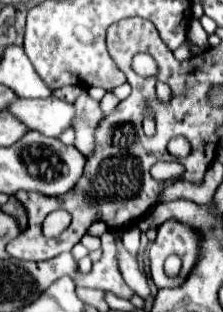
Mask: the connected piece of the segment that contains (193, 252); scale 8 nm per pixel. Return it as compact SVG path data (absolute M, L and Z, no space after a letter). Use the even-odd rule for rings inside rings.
M166 220L157 228L156 240L149 247L149 261L152 266L152 281L158 288L174 288L186 282L186 276L194 270L200 258L201 235L182 222ZM176 254L182 260L182 272L176 280L170 280L164 272L164 260Z

